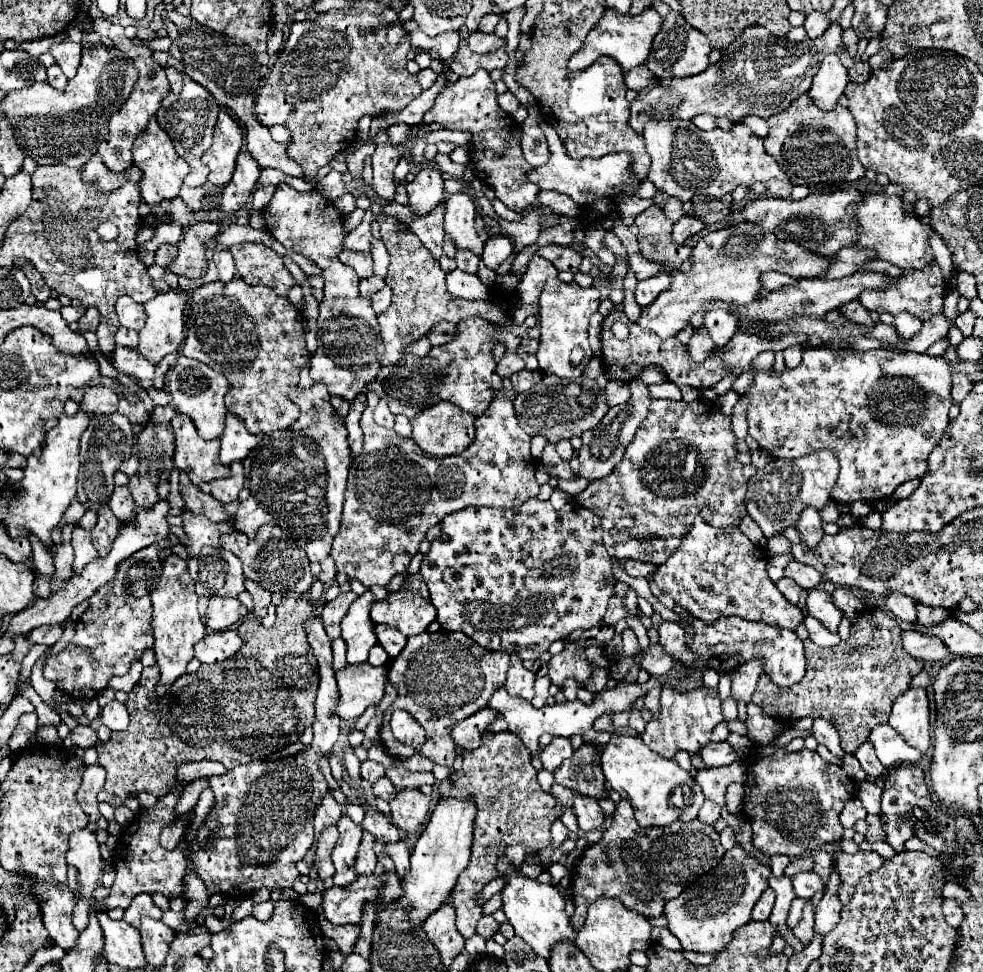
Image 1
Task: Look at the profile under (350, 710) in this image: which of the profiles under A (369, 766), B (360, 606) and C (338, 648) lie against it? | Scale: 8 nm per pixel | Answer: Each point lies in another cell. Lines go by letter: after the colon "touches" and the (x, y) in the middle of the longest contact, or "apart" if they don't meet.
A: apart
B: touches (358, 663)
C: touches (342, 668)

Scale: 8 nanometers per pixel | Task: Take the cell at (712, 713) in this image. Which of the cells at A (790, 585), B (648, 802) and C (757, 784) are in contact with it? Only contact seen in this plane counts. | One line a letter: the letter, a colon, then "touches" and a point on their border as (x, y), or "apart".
A: apart
B: touches (654, 750)
C: apart

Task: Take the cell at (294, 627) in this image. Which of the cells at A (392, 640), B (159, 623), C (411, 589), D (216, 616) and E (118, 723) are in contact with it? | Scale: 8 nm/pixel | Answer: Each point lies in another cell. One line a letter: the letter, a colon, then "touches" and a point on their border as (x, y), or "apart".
A: apart
B: touches (159, 673)
C: apart
D: touches (242, 620)
E: touches (128, 721)

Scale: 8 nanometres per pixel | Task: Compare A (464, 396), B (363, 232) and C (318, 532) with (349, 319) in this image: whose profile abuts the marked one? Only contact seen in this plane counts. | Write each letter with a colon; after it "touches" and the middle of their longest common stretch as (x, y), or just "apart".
A: touches (375, 378)
B: touches (343, 240)
C: touches (326, 386)

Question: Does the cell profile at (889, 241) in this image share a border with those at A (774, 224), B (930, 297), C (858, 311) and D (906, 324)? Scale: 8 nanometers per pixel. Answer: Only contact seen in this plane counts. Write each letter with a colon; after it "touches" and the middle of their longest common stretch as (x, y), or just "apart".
A: touches (855, 217)
B: touches (920, 269)
C: apart
D: apart

